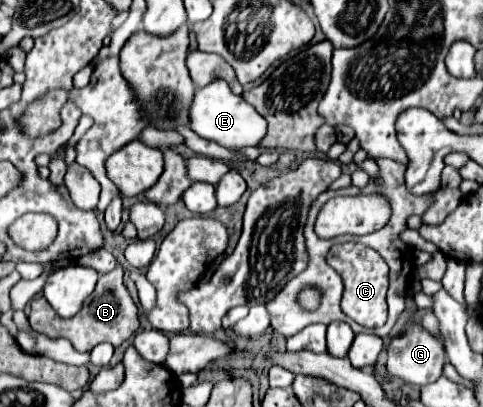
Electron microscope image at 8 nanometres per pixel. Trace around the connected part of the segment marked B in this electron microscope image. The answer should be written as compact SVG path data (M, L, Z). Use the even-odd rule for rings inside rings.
M118 266L116 270L104 274L98 278L98 284L96 284L96 290L88 296L88 300L84 302L82 310L72 316L72 318L62 318L58 316L52 306L40 296L40 298L34 298L32 302L32 312L28 316L30 320L30 326L48 336L48 338L66 338L72 342L72 346L78 350L78 352L90 352L96 344L100 342L108 342L112 344L114 348L118 348L124 340L128 340L130 336L134 336L134 332L138 330L138 308L124 284L124 278L122 278L122 266Z

